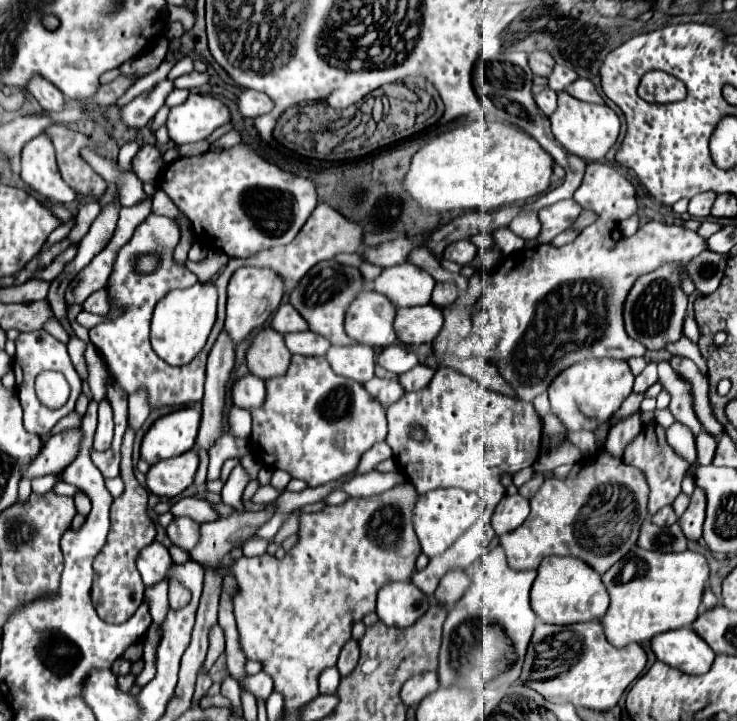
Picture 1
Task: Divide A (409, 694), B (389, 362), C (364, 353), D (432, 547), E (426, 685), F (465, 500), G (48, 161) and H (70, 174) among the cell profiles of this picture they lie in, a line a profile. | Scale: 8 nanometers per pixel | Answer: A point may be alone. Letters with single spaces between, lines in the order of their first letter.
A E
B
C
D F
G
H

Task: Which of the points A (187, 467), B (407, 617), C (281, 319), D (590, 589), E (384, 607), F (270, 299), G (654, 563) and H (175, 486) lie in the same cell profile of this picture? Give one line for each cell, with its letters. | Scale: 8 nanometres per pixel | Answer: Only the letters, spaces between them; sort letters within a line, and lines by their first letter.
A H
B E
C
D
F
G

